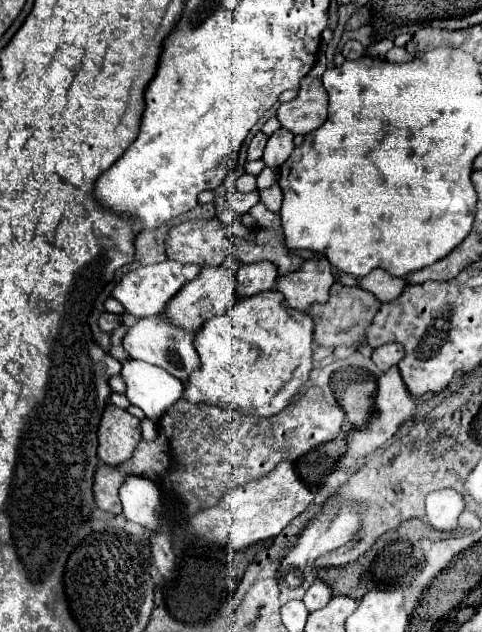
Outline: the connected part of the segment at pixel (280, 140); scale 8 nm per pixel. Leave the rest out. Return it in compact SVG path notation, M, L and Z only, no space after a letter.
M278 129L274 131L270 137L268 137L268 143L266 143L266 149L264 149L264 157L262 161L272 167L272 169L278 169L288 157L290 153L294 151L294 143L292 143L292 133L286 131L286 129Z

